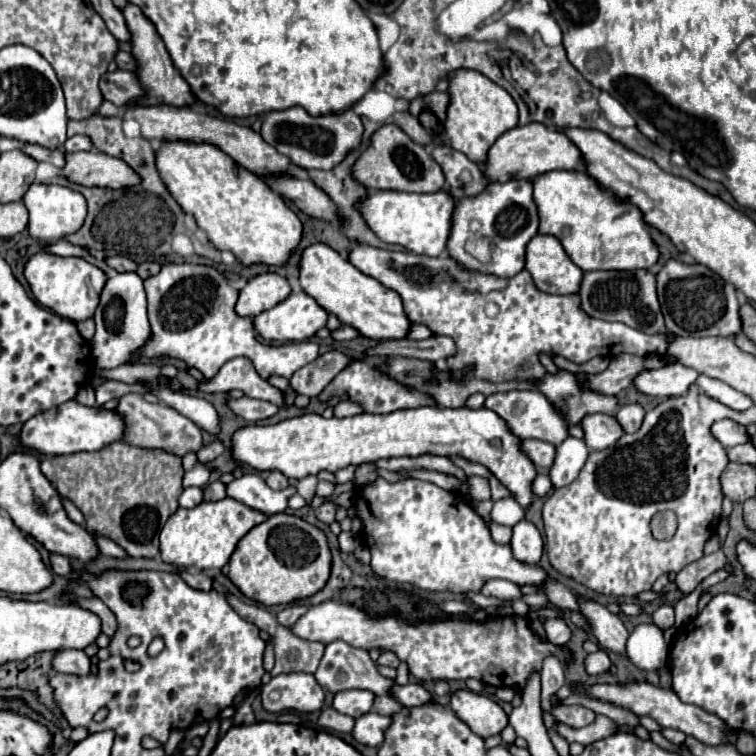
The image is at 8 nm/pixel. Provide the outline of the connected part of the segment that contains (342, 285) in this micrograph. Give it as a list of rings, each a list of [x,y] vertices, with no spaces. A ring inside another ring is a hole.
[[[324,243],[308,245],[300,257],[300,287],[318,301],[328,313],[334,313],[342,323],[356,327],[364,337],[370,339],[402,339],[410,329],[410,319],[406,317],[400,297],[378,285],[372,277],[354,269],[346,259],[342,259],[334,249]]]

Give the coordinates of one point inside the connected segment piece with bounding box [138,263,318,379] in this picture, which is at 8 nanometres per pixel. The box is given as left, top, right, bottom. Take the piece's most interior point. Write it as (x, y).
(191, 307)

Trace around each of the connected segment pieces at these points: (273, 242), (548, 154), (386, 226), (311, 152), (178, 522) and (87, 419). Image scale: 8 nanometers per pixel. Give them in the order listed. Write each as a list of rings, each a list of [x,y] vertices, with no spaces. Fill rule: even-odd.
[[[162,141],[156,149],[156,169],[178,201],[196,219],[216,249],[232,251],[244,265],[284,265],[302,239],[296,213],[274,193],[262,177],[238,165],[212,143]]]
[[[528,123],[524,127],[514,127],[506,131],[488,151],[484,165],[486,177],[490,181],[510,181],[510,179],[536,179],[548,171],[586,171],[586,161],[580,149],[566,137],[564,131],[548,129],[542,123]]]
[[[380,191],[368,195],[358,203],[370,229],[386,243],[396,243],[418,255],[436,257],[446,251],[446,243],[452,229],[452,213],[456,199],[448,191],[436,193],[402,193],[402,191]]]
[[[302,107],[264,113],[260,129],[262,139],[268,145],[272,145],[278,153],[290,157],[294,165],[302,169],[326,169],[326,171],[340,165],[352,149],[360,147],[362,133],[364,133],[362,121],[352,109],[340,115],[310,117]]]
[[[230,497],[216,503],[200,503],[194,509],[178,509],[160,531],[160,555],[162,561],[178,567],[196,567],[196,569],[222,569],[236,543],[258,523],[266,521],[264,513],[258,513],[240,501]]]
[[[70,399],[58,407],[46,409],[32,419],[28,419],[20,433],[20,443],[24,447],[34,449],[36,453],[46,455],[68,455],[78,451],[100,451],[106,445],[120,441],[126,431],[124,415],[118,411],[108,411],[102,407],[88,407],[80,405],[78,401]]]

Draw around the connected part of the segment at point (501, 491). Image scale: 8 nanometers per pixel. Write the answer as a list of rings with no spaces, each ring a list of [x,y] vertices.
[[[490,477],[490,487],[492,487],[492,501],[498,501],[502,497],[512,497],[512,493],[496,477]]]

